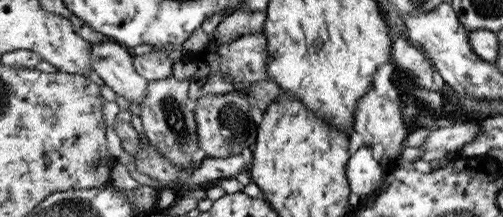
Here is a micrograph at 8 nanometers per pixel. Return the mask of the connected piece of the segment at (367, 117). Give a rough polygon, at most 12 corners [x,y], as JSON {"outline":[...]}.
{"outline":[[375,89],[358,101],[354,128],[396,160],[409,132],[400,101]]}

